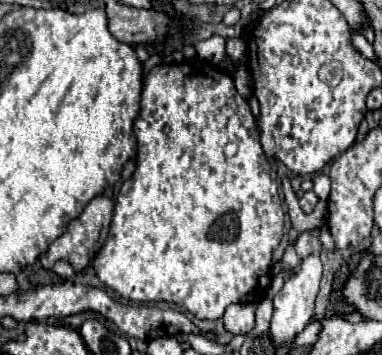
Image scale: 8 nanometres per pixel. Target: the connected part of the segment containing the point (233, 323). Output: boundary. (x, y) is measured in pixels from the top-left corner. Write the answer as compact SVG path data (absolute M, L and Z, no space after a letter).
M236 303L230 305L224 313L224 327L232 333L250 333L254 329L254 313L256 313L256 303Z

